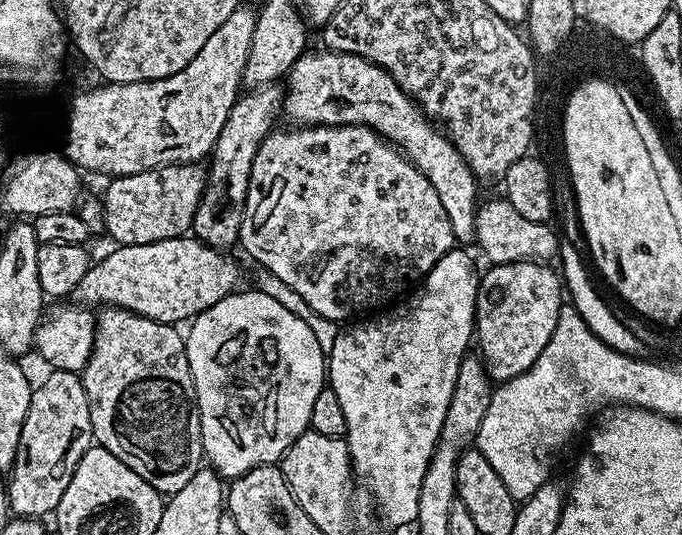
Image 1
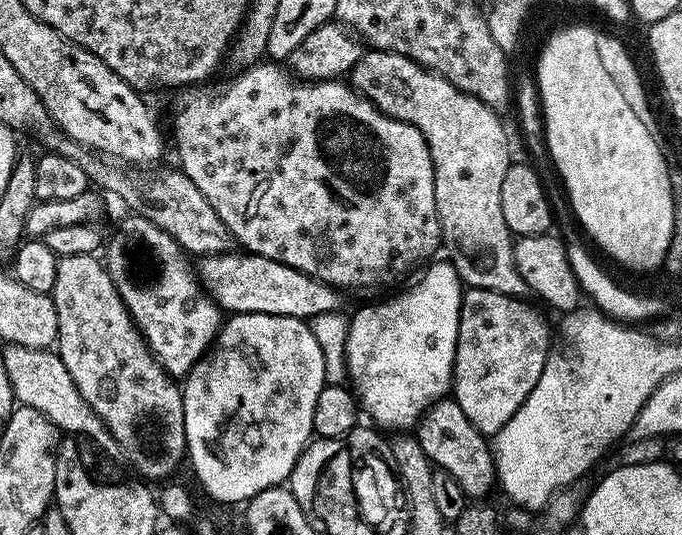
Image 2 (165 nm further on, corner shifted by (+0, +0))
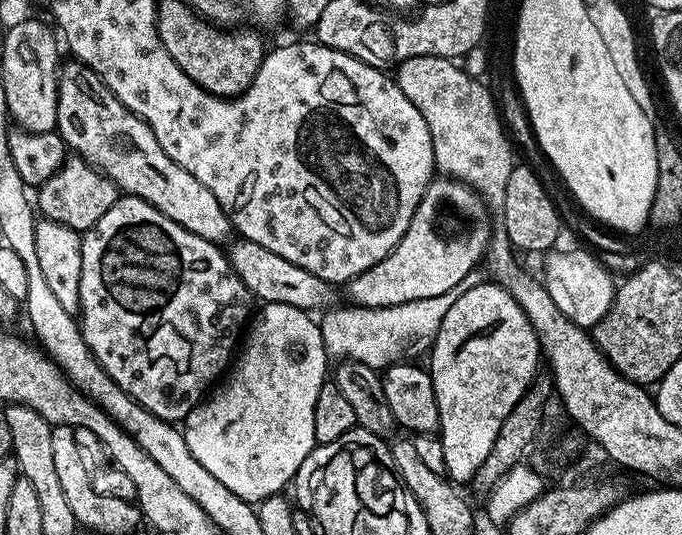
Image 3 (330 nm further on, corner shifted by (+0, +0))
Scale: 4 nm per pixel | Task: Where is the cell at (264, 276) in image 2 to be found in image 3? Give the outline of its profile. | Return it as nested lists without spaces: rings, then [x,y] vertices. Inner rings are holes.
[[[433,179],[398,246],[394,246],[382,262],[343,285],[347,303],[358,308],[398,306],[422,298],[435,298],[453,289],[466,274],[478,268],[487,253],[490,239],[487,210],[480,193],[464,181]]]

